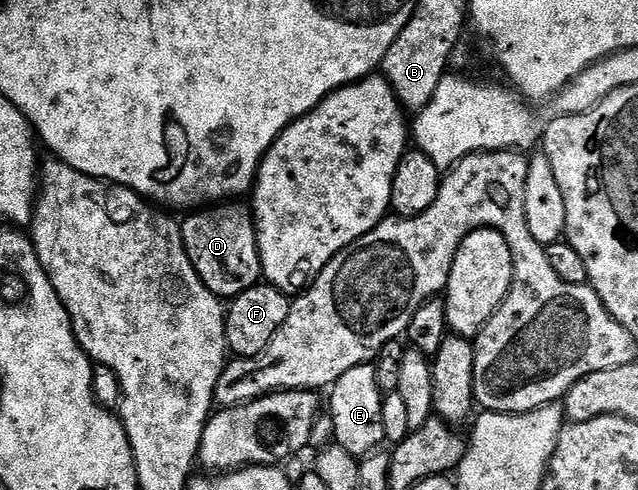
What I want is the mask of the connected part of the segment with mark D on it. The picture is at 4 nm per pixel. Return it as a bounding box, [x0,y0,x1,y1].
[180,203,261,299]

